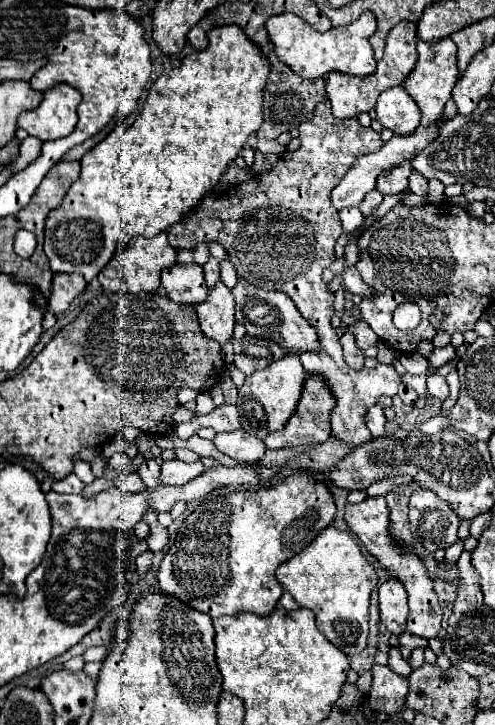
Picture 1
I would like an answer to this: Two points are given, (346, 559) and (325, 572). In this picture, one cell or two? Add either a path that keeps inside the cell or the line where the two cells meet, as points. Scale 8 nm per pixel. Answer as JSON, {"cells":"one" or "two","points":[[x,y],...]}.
{"cells":"one","points":[[337,564]]}

